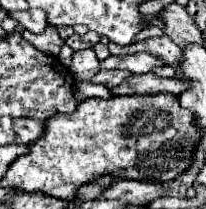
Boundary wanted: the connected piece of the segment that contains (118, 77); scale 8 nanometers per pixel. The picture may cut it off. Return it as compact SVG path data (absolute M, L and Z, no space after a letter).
M101 69L101 71L99 71L91 81L93 81L93 83L101 83L101 85L105 85L105 87L113 89L113 87L121 85L123 81L127 81L129 77L131 77L131 73L129 73L129 71L121 71L121 69L105 71L105 69Z

